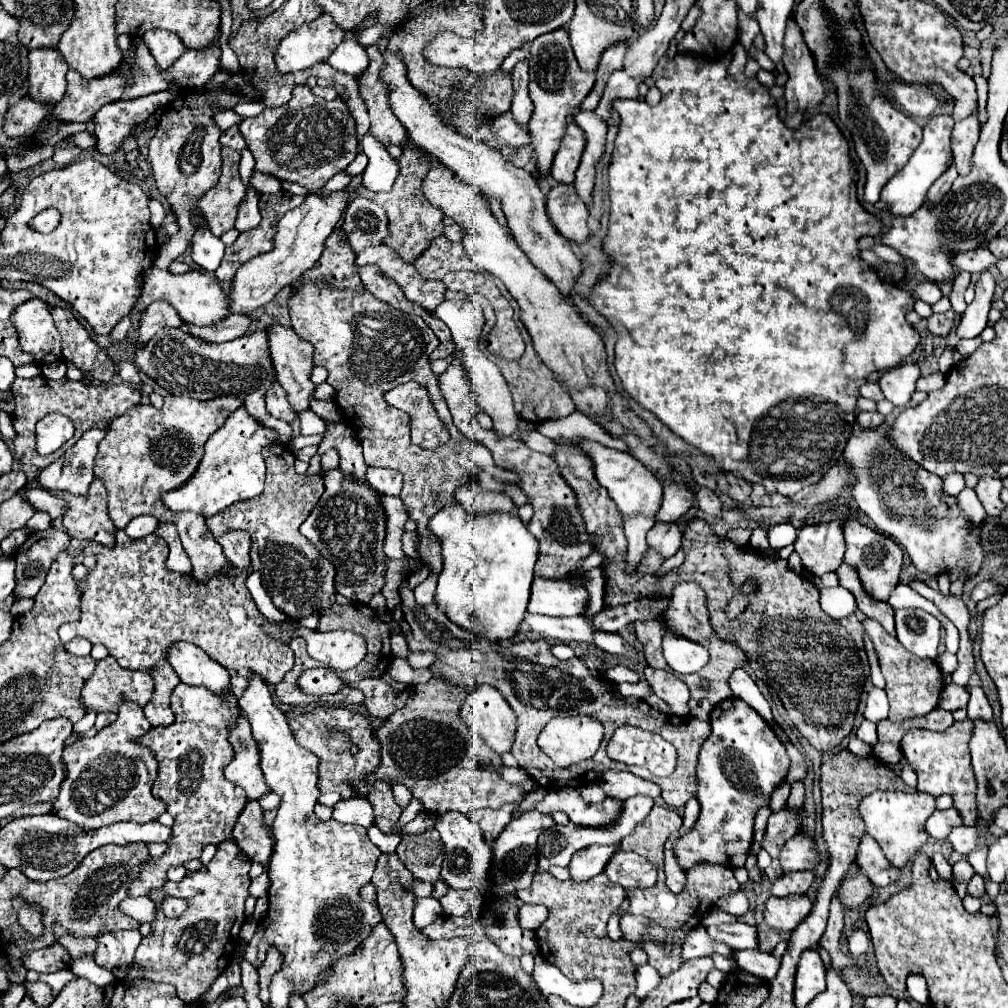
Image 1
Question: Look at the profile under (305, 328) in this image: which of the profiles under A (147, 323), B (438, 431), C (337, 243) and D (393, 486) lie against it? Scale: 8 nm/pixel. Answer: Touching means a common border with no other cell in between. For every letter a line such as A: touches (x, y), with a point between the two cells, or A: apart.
A: apart
B: touches (403, 383)
C: touches (331, 283)
D: touches (392, 469)

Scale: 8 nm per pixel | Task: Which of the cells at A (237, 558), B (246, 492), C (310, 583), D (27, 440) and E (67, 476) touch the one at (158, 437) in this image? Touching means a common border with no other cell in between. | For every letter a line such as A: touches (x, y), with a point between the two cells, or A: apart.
A: touches (222, 552)
B: touches (194, 473)
C: touches (209, 529)
D: touches (121, 415)
E: touches (97, 453)

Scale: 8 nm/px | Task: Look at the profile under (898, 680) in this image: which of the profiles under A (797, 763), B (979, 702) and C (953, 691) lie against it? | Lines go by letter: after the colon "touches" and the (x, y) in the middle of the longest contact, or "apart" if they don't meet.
A: apart
B: apart
C: touches (939, 695)

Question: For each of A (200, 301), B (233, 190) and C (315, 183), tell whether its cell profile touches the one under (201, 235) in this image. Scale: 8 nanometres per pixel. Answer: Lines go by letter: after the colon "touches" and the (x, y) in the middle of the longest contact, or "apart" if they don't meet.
A: touches (203, 270)
B: touches (210, 228)
C: apart

